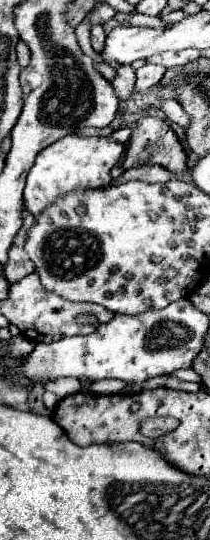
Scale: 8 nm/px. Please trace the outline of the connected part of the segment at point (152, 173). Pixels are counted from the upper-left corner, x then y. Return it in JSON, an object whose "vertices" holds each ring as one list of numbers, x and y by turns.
{"vertices":[[140,165,140,167,132,167,132,169,124,171,124,175,118,177,114,183,124,183,130,179,138,179,138,181,146,181,146,183,160,183,160,181,170,179,170,171,160,165]]}

